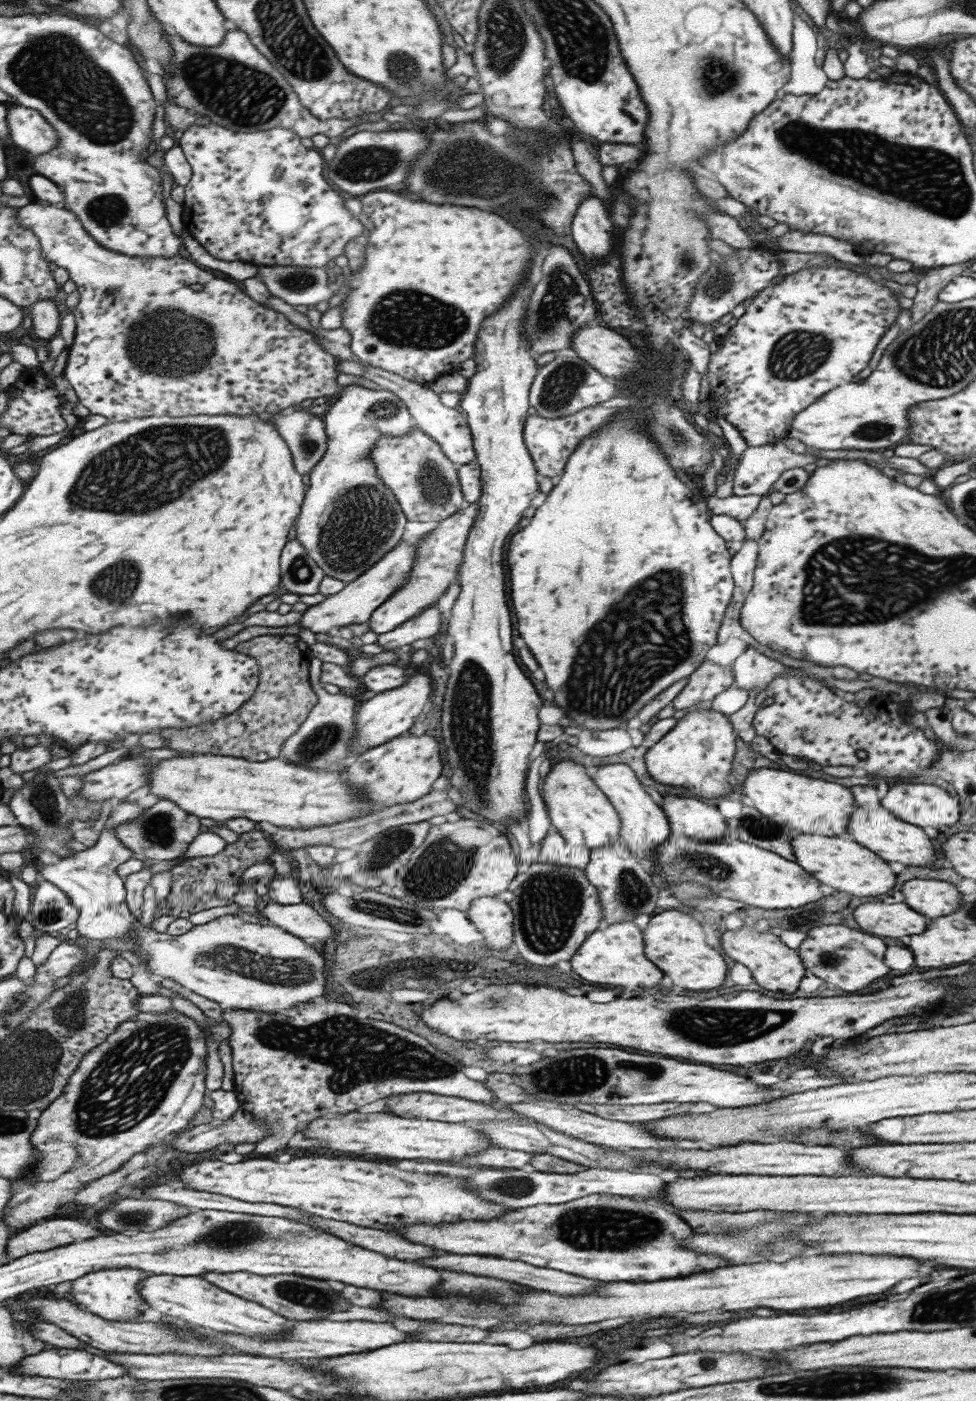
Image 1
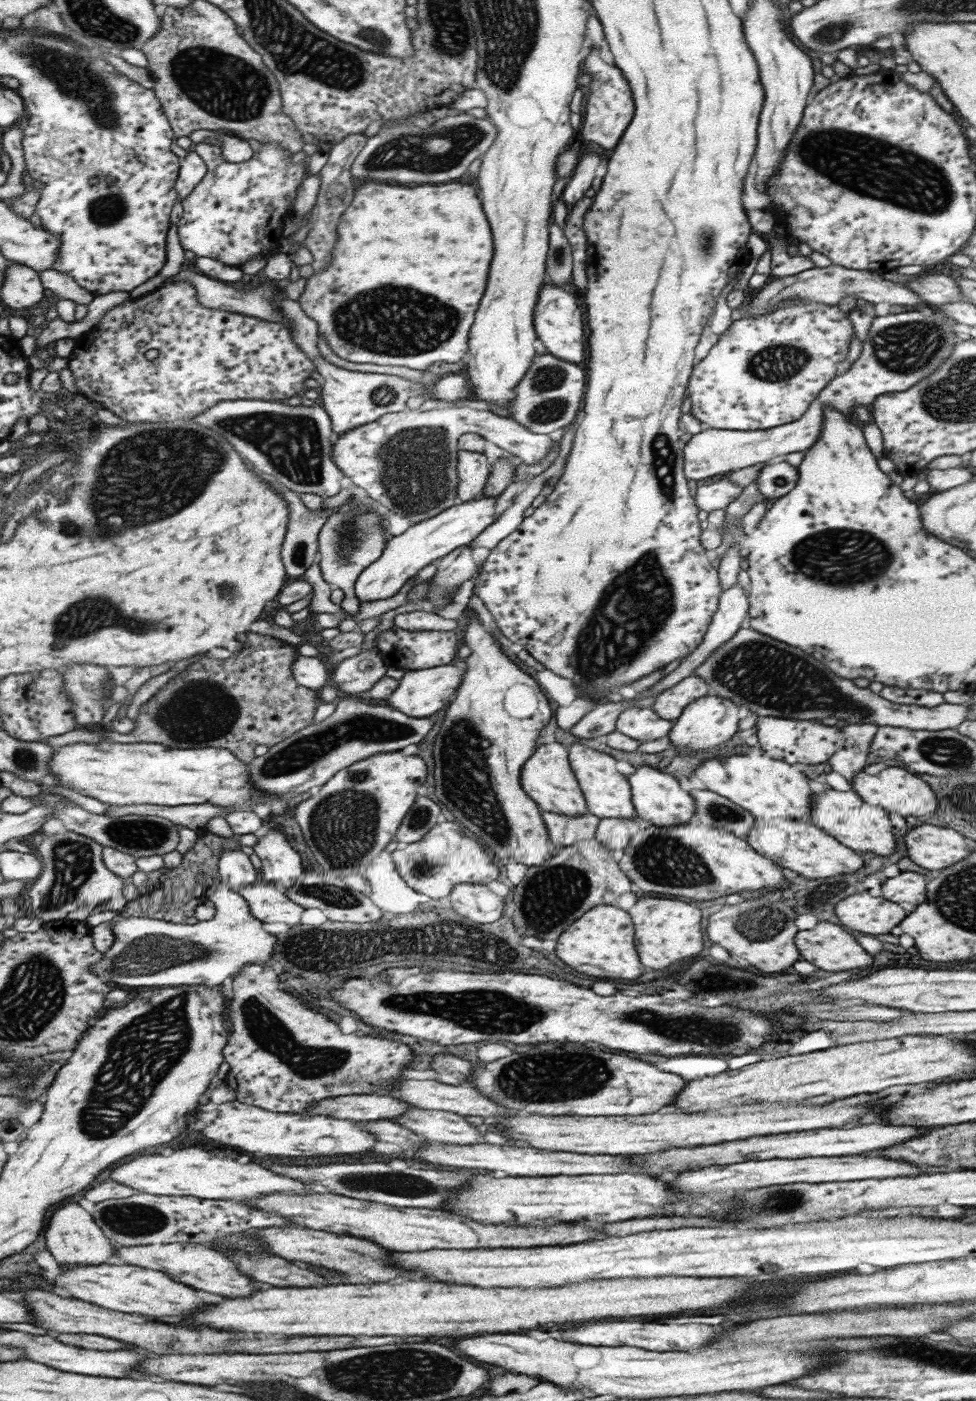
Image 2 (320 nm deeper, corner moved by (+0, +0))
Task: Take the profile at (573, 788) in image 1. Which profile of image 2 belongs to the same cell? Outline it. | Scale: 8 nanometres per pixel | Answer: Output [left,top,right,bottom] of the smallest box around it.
[519,742,587,817]

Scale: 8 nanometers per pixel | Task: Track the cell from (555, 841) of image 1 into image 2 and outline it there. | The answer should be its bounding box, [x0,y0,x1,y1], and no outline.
[540,811,598,848]

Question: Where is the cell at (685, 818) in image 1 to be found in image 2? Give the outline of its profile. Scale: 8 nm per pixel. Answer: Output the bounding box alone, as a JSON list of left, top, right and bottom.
[626,764,694,827]

